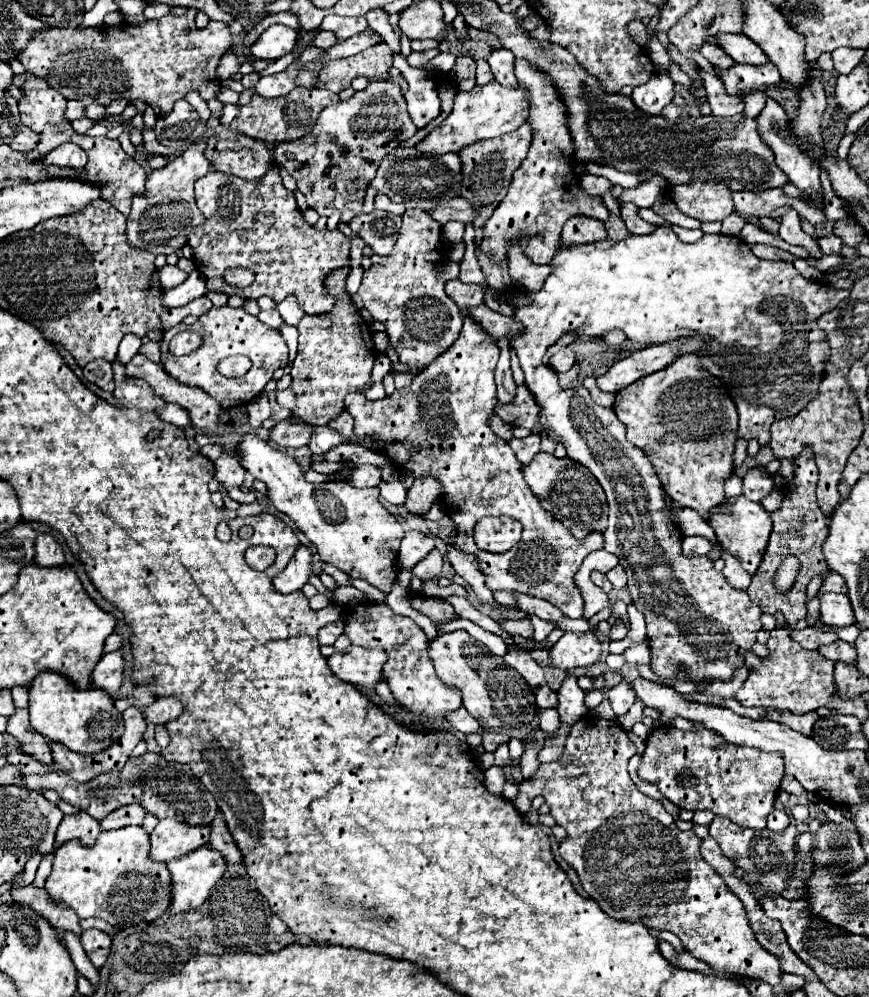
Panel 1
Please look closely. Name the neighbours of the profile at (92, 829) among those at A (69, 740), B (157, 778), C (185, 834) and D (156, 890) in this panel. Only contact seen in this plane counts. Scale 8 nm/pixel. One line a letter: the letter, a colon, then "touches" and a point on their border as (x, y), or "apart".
A: apart
B: touches (90, 814)
C: apart
D: touches (80, 841)

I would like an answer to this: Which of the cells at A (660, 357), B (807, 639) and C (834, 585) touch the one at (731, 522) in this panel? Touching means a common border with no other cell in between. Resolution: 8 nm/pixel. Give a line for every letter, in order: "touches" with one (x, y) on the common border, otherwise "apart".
A: apart
B: apart
C: apart

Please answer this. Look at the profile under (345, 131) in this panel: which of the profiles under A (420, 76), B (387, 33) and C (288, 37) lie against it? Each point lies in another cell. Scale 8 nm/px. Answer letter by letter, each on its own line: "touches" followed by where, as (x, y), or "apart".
A: touches (409, 113)
B: apart
C: apart

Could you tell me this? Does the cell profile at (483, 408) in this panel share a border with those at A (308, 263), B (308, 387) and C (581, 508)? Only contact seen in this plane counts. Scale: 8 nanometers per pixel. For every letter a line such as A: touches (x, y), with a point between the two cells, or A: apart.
A: apart
B: touches (347, 395)
C: touches (539, 501)

